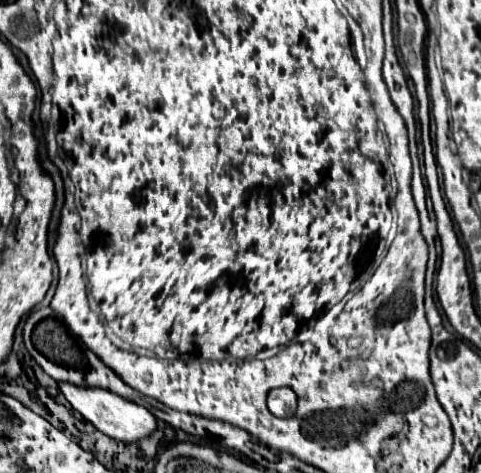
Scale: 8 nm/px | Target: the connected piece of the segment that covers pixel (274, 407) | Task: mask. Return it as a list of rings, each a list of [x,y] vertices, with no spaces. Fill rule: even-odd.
[[[274,388],[268,392],[268,410],[278,418],[290,418],[296,414],[298,396],[292,388]]]

